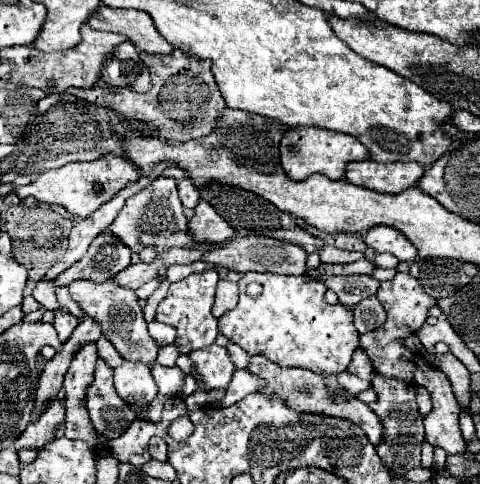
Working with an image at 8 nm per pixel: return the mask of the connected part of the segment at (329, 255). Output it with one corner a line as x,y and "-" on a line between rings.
327,244
323,246
323,250
319,250
319,256
321,256
321,262
325,264
349,264
349,262
365,258
363,252
347,252
347,250
327,246

